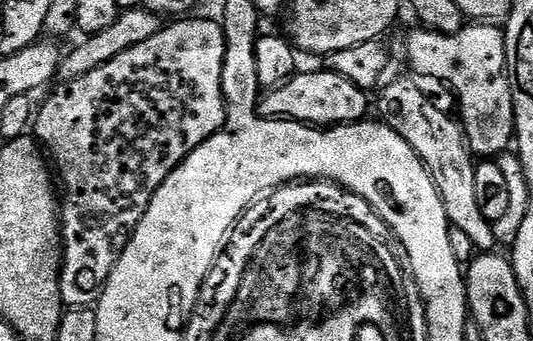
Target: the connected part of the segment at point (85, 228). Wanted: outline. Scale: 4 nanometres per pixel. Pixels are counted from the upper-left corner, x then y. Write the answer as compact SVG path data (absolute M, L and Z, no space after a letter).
M190 19L167 24L152 39L120 51L104 67L59 84L59 89L37 110L32 133L52 158L60 182L63 306L97 306L110 272L158 188L185 157L212 134L221 133L226 124L226 100L222 94L222 70L228 65L226 36L217 20L186 20Z

